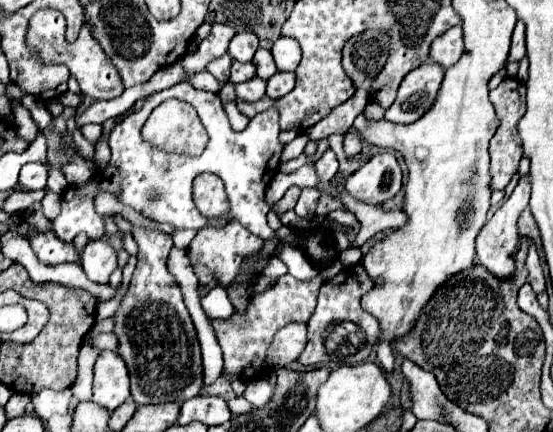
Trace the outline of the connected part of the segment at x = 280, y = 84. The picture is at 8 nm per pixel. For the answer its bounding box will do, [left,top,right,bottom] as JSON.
[267,72,295,98]

